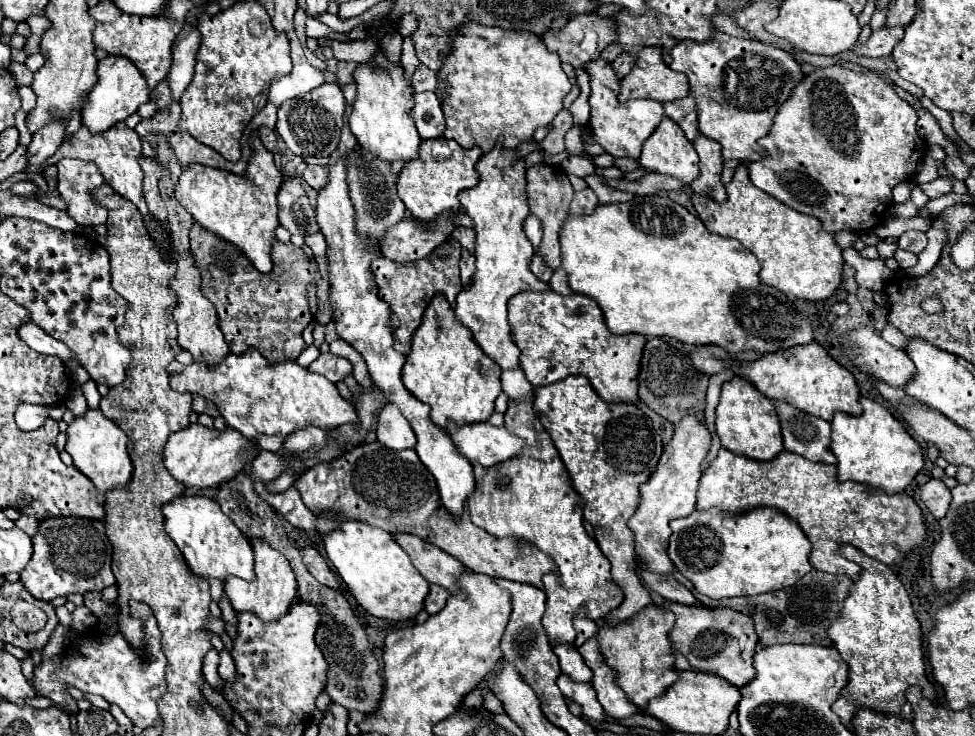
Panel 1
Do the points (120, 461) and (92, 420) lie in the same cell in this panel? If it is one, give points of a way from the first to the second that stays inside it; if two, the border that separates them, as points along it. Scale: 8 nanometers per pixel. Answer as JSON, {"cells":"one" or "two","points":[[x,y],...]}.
{"cells":"one","points":[[95,431]]}

